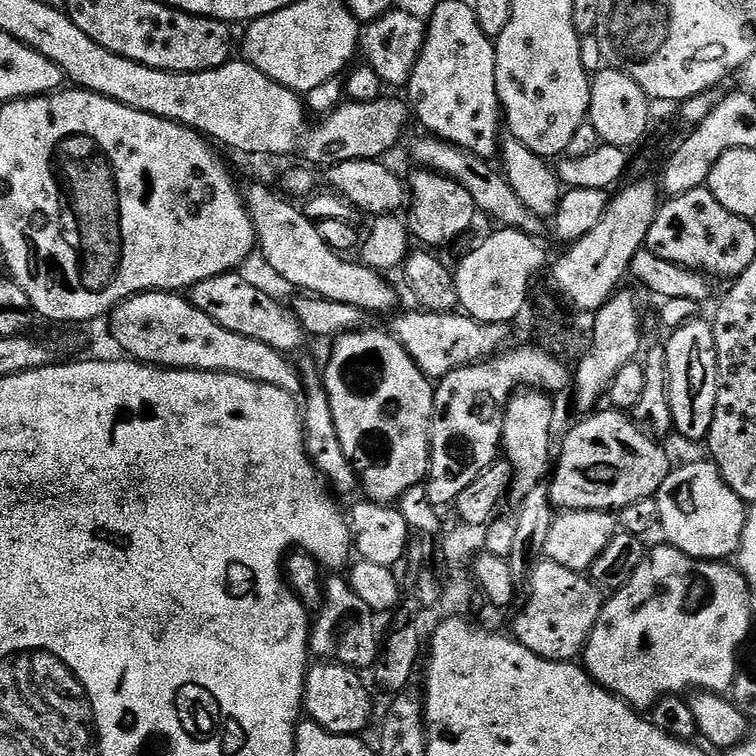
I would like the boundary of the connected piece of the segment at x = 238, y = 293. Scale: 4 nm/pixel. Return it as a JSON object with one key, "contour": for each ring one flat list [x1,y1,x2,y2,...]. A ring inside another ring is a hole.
{"contour":[[239,271,223,272,214,278,206,278,202,282,187,289,186,298,195,308,202,310,218,326,226,326,226,330,234,330,234,334,246,334,246,338,258,338,258,342,266,342,266,346,274,346,285,354,293,354,304,344,306,333,298,322,295,311,291,307,283,308,268,292,263,292,256,284,251,284]]}

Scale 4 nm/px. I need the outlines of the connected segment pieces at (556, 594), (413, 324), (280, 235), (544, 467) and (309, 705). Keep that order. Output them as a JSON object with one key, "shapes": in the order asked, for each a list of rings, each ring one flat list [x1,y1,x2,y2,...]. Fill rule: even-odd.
{"shapes":[[[547,558,531,565,526,593,528,597,510,629,511,635,526,650,544,660,572,662,583,653,586,642,598,622,602,607,602,592,585,573,566,570]],[[411,310,401,316,393,315,391,335,404,349,410,358,429,378,441,378,452,371,468,365,479,364,487,357,492,357,501,350,507,349,509,325,479,324,474,317,455,312,425,312],[396,316,396,317,395,317]],[[252,184,242,192,244,205,248,207,248,213,252,219,252,225,256,228,256,243,258,252,264,255,264,260,285,280,288,284,293,284,304,294,321,296,324,300,334,302,346,302,346,306,358,306,365,314,372,312,391,313,392,307,396,304,396,292,383,280,385,278,379,271,368,268,361,262,351,264,348,258,336,252,322,240,313,217,307,211,295,208,288,200,283,200,272,188,267,188,264,184]],[[520,390,512,396,504,409,501,430,502,456,512,467,510,492,513,497,528,495,530,490,549,475,550,465,554,460,552,423,556,420,556,408,552,405,552,400,553,397,545,391]],[[316,662,308,669,304,678,303,711,318,726,339,736,354,736,363,733,372,716,372,696,360,681,361,673,331,662]]]}

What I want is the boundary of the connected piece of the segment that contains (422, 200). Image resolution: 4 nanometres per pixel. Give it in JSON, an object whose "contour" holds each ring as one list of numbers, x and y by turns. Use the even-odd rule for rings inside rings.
{"contour":[[416,170,412,177,407,177,406,187,410,193,410,207,407,209,406,223,409,233,421,240,421,245,432,250,440,250,443,244,459,238,463,232,472,228,478,219,474,198,458,182,448,176,431,170],[412,204,412,209,411,208]]}

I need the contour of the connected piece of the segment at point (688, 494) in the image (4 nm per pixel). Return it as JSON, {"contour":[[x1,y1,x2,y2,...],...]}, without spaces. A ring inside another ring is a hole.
{"contour":[[701,462,673,467,654,499,658,502,658,528,661,533,664,531,663,539,682,550,682,554,699,560,727,561,739,553,746,505,720,477,715,464]]}

